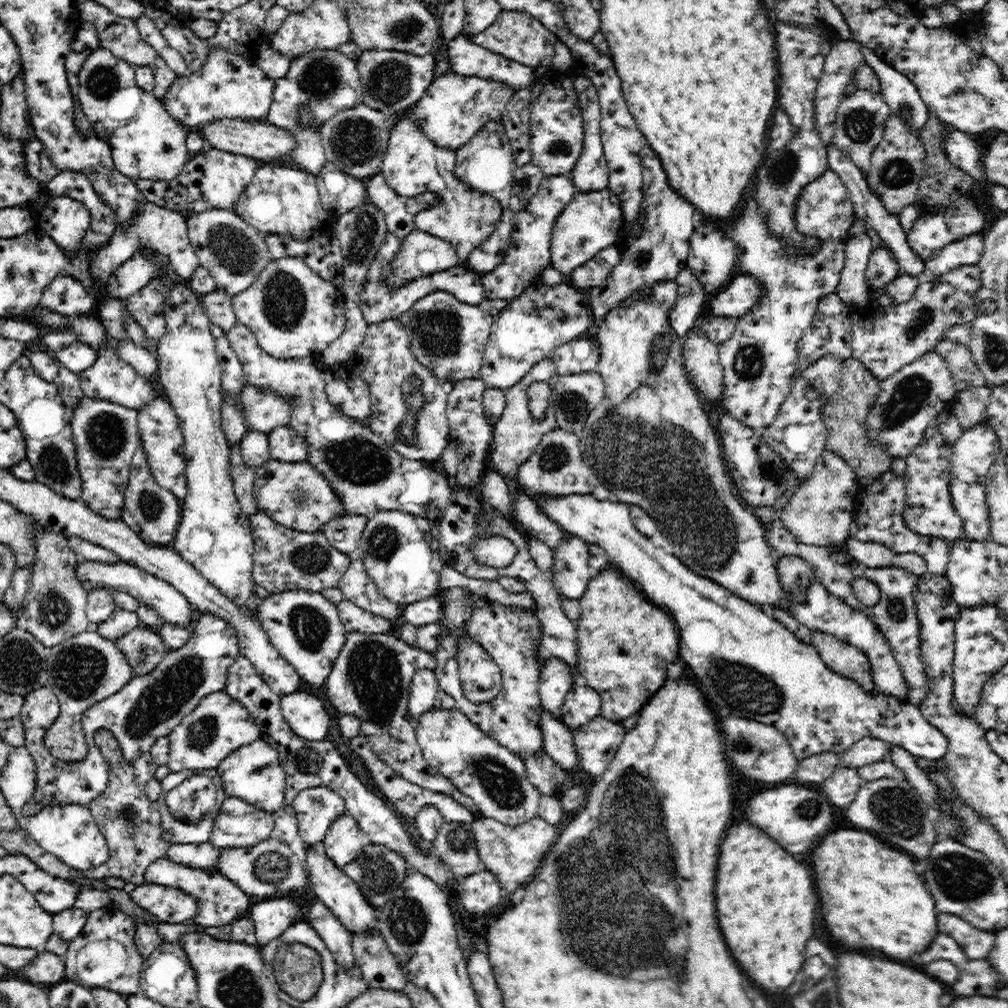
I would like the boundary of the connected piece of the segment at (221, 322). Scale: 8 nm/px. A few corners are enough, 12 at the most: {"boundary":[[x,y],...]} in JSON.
{"boundary":[[225,290],[200,295],[208,318],[226,336],[237,323]]}

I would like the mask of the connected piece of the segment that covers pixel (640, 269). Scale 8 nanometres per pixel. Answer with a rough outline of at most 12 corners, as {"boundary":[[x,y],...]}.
{"boundary":[[641,150],[642,236],[585,291],[594,318],[687,268],[694,212]]}

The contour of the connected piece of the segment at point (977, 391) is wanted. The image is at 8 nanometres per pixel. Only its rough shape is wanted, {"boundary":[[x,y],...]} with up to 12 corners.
{"boundary":[[991,387],[957,393],[952,412],[963,430],[985,420]]}

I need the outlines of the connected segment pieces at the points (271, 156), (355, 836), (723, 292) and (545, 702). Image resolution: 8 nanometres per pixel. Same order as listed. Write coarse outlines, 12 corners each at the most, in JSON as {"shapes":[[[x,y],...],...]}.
{"shapes":[[[224,118],[198,132],[213,148],[264,163],[296,148],[266,121]],[[347,812],[321,841],[339,867],[358,858],[371,838]],[[736,275],[710,301],[707,316],[737,319],[760,302],[762,285]],[[548,656],[540,667],[541,708],[559,718],[572,669]]]}

